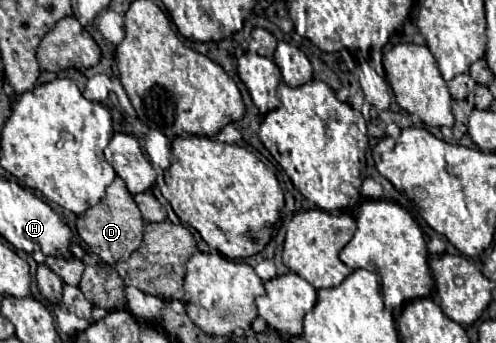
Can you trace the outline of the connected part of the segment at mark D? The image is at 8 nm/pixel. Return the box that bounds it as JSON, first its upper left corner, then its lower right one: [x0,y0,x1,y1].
[76,177,144,265]

